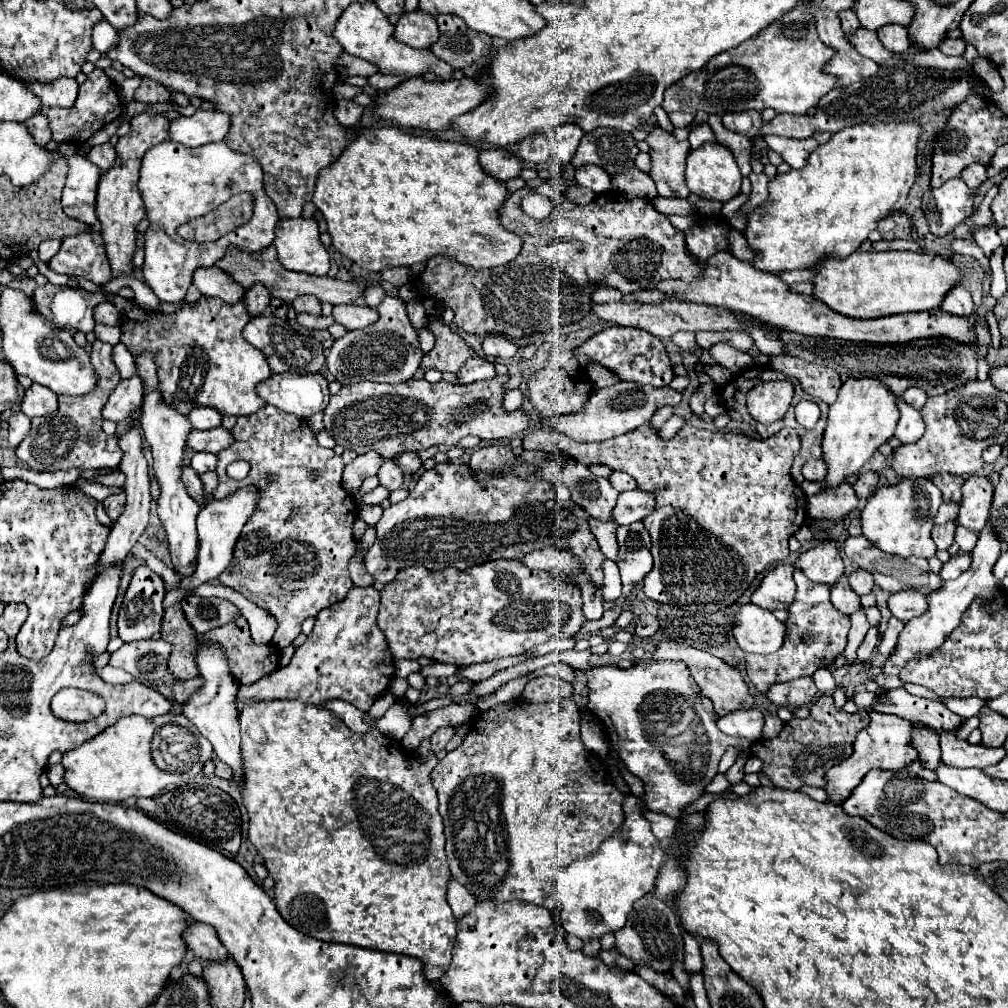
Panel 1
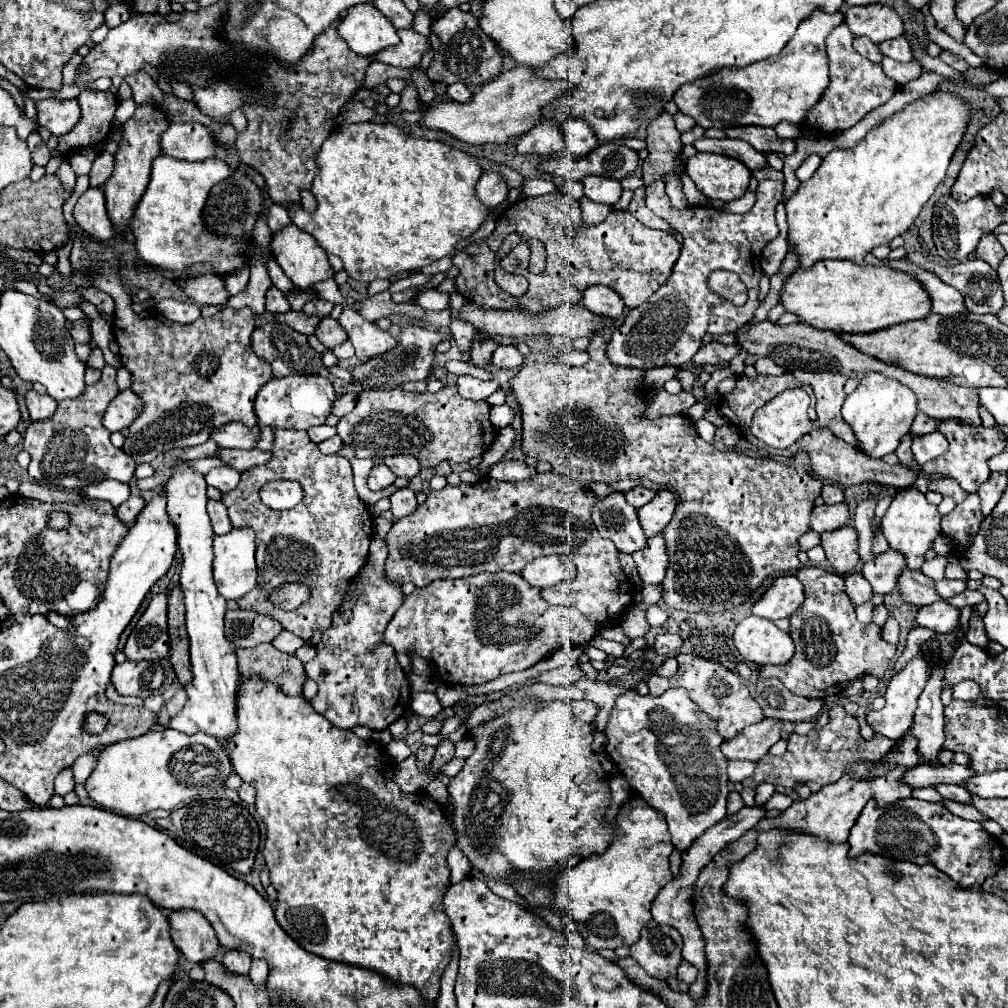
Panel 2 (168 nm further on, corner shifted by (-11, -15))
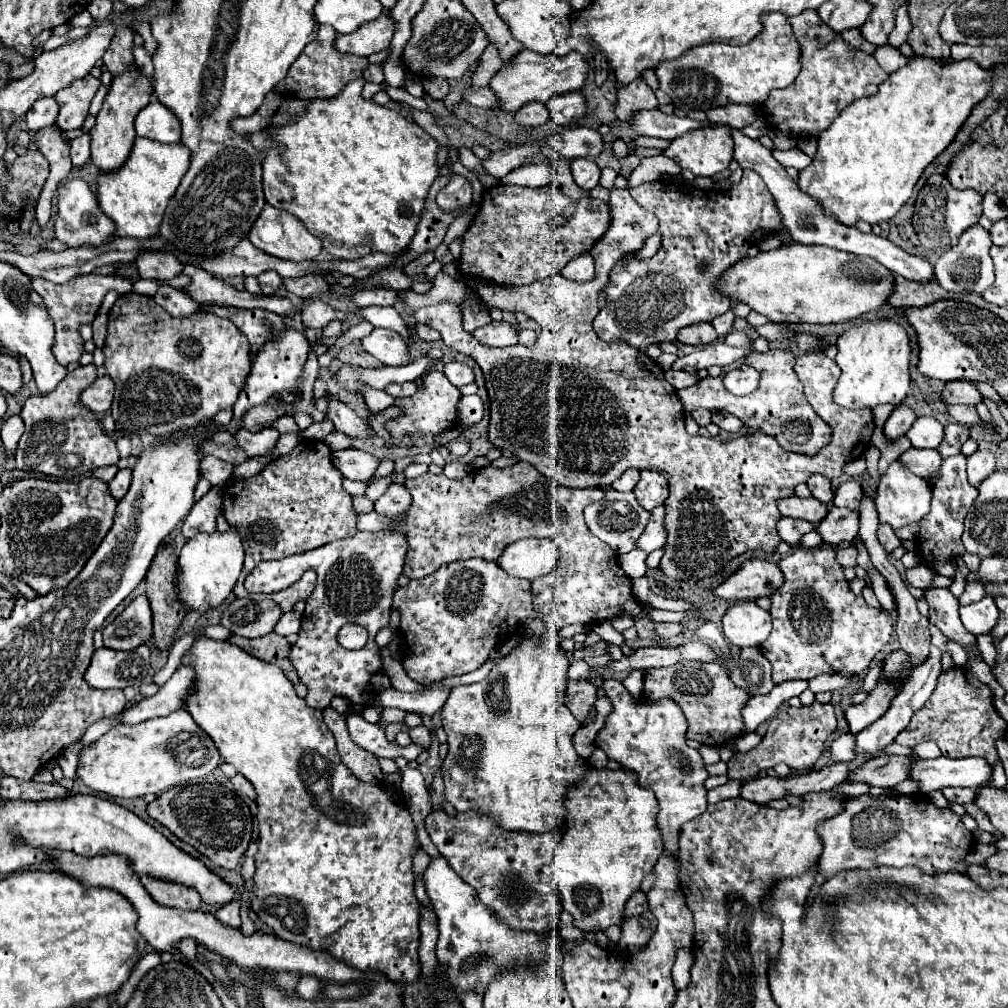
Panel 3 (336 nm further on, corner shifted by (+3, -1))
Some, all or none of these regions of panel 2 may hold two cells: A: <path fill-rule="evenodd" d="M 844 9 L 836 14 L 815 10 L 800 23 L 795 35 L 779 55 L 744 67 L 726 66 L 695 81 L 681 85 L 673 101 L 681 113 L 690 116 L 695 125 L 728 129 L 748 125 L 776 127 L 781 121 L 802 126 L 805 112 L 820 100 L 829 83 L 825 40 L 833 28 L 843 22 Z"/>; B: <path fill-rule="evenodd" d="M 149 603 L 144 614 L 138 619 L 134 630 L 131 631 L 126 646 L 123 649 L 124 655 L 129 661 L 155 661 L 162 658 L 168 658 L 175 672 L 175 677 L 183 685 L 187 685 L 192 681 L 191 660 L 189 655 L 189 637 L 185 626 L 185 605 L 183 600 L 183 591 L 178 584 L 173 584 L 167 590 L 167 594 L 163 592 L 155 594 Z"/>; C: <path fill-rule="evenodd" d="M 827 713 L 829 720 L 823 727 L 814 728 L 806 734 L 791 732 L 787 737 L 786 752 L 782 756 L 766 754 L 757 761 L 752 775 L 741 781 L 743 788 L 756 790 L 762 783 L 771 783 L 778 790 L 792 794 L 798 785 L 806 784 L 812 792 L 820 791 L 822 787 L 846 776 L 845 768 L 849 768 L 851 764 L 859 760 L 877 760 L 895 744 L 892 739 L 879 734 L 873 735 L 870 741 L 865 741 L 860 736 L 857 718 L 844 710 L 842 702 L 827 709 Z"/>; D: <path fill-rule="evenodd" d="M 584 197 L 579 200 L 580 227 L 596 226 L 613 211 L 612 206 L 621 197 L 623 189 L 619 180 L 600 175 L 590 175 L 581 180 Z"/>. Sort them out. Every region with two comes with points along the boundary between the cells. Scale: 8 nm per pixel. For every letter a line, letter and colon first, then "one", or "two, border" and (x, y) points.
A: one
B: two, border (167, 594), (166, 625), (169, 640), (167, 657)
C: one
D: two, border (585, 196), (593, 202), (611, 206)

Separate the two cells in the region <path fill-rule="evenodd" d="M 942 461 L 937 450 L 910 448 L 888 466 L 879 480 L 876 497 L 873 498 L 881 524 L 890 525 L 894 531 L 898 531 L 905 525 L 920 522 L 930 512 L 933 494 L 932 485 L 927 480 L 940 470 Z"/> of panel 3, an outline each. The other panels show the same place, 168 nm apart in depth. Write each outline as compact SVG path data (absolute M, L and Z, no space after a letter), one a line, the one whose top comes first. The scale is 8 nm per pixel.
M910 448L906 452L902 452L897 461L905 469L909 469L924 480L928 480L933 473L940 470L943 458L934 449Z
M893 461L879 480L876 497L873 498L877 509L878 520L881 524L890 525L894 531L898 531L905 525L920 522L931 509L933 497L931 486L927 480L905 469L898 461Z

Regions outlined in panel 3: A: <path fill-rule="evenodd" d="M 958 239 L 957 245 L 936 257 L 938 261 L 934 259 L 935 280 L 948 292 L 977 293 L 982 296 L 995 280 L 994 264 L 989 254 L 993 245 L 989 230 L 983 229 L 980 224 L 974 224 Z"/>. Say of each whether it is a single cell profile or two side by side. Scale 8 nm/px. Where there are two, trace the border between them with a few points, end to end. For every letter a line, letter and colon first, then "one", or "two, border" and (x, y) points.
A: one

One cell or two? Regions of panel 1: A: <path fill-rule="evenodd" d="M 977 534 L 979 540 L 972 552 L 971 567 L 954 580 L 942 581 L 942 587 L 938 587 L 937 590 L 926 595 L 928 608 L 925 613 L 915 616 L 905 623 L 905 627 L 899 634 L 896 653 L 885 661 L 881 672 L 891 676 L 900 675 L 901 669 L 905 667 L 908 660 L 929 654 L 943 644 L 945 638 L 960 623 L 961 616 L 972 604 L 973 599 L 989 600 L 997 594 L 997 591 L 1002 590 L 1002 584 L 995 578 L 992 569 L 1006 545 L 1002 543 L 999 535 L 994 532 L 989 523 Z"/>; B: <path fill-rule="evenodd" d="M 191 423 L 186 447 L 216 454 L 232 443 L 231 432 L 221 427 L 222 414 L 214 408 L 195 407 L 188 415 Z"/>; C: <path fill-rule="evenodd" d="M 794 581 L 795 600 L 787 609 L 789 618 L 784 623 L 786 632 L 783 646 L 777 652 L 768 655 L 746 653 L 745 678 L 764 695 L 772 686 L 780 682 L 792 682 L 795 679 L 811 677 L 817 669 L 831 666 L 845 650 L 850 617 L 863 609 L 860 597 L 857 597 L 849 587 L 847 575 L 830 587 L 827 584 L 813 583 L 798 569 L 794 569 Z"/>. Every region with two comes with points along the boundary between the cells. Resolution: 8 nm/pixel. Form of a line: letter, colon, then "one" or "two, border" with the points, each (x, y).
A: one
B: two, border (220, 426), (201, 430), (192, 429)
C: two, border (831, 587), (829, 591), (830, 602), (842, 614), (849, 617)

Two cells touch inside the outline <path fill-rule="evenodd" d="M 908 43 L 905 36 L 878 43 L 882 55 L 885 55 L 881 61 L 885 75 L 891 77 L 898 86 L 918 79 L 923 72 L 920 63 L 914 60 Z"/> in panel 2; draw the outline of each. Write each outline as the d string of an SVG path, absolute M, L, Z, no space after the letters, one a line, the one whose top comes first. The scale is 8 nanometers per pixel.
M900 36L896 39L888 39L878 43L882 55L891 57L895 61L907 63L914 60L912 48L905 36Z
M883 57L881 61L885 75L891 77L898 86L905 85L909 81L914 81L920 77L923 68L916 60L907 61L907 63L895 61L891 57Z

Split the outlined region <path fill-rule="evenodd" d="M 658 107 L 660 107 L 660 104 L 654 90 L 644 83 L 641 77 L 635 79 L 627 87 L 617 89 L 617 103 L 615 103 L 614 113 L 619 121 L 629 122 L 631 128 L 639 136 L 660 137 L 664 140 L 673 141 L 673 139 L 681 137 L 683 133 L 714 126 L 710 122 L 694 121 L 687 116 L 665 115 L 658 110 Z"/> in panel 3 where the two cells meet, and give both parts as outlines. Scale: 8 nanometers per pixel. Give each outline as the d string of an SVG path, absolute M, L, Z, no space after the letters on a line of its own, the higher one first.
M641 77L627 87L617 89L614 113L619 121L629 122L638 112L658 109L658 107L660 104L654 90L644 83Z
M658 109L638 112L633 120L629 121L629 125L639 136L660 137L668 141L681 137L683 133L714 126L710 122L694 121L687 116L665 115Z

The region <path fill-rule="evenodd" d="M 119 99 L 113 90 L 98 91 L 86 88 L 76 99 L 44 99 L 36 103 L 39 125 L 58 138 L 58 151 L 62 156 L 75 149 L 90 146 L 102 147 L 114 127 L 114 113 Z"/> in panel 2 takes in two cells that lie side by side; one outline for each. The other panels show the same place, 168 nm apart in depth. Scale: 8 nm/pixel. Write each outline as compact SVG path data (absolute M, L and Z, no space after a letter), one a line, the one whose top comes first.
M86 88L76 98L81 116L68 134L58 138L58 151L62 156L75 149L102 147L114 127L114 113L119 99L113 90L98 91Z
M44 99L36 103L36 111L39 125L57 138L68 134L81 116L76 99Z

